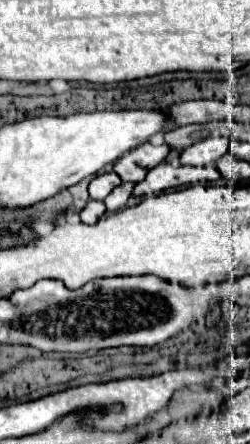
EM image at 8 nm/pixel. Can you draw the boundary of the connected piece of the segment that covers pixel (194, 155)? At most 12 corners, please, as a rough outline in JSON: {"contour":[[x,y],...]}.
{"contour":[[207,137],[181,153],[181,165],[215,165],[229,139]]}

